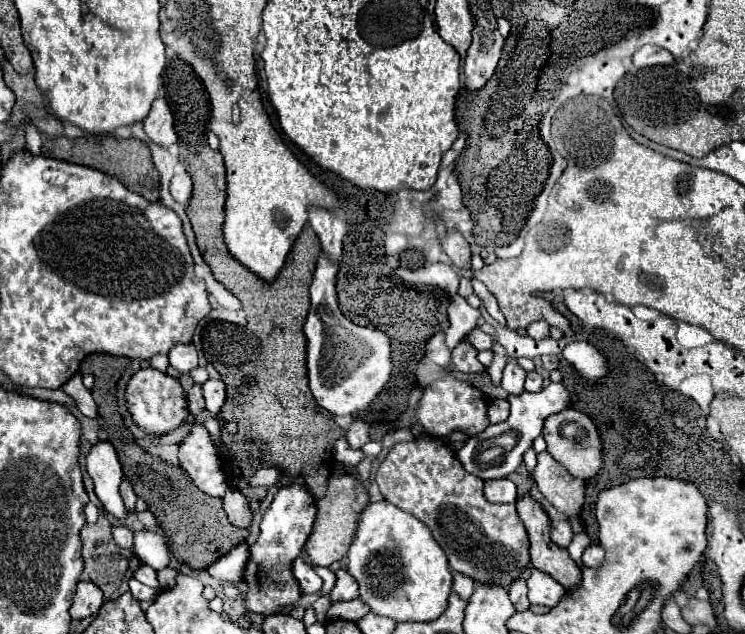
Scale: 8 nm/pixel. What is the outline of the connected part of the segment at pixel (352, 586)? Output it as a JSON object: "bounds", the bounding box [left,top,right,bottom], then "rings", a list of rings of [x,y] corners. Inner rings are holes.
{"bounds":[328,570,360,602],"rings":[[[338,570],[336,576],[338,576],[336,586],[328,594],[332,598],[332,602],[338,602],[338,600],[354,600],[354,598],[360,596],[358,594],[358,582],[346,570]]]}

